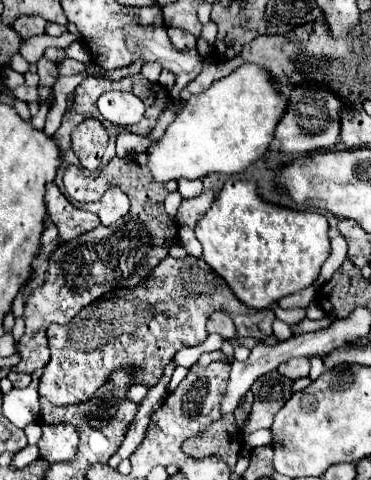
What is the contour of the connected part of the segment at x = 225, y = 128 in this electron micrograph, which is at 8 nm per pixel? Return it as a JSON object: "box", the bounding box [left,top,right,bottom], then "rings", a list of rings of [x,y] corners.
{"box":[145,64,285,182],"rings":[[[245,64],[237,68],[233,74],[217,80],[201,94],[193,94],[183,110],[175,116],[175,120],[169,124],[165,134],[145,152],[147,154],[147,168],[151,170],[151,176],[157,182],[169,182],[169,180],[197,180],[211,172],[221,174],[235,174],[245,170],[251,162],[261,158],[273,140],[273,128],[285,112],[285,94],[277,92],[269,84],[269,74],[263,68],[257,68],[257,64]]]}

